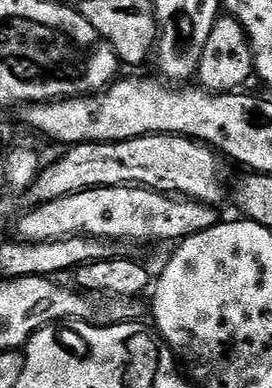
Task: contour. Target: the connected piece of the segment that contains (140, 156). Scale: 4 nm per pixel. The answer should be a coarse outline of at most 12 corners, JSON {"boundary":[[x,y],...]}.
{"boundary":[[182,134],[81,142],[43,165],[31,207],[101,186],[218,204],[219,155]]}

